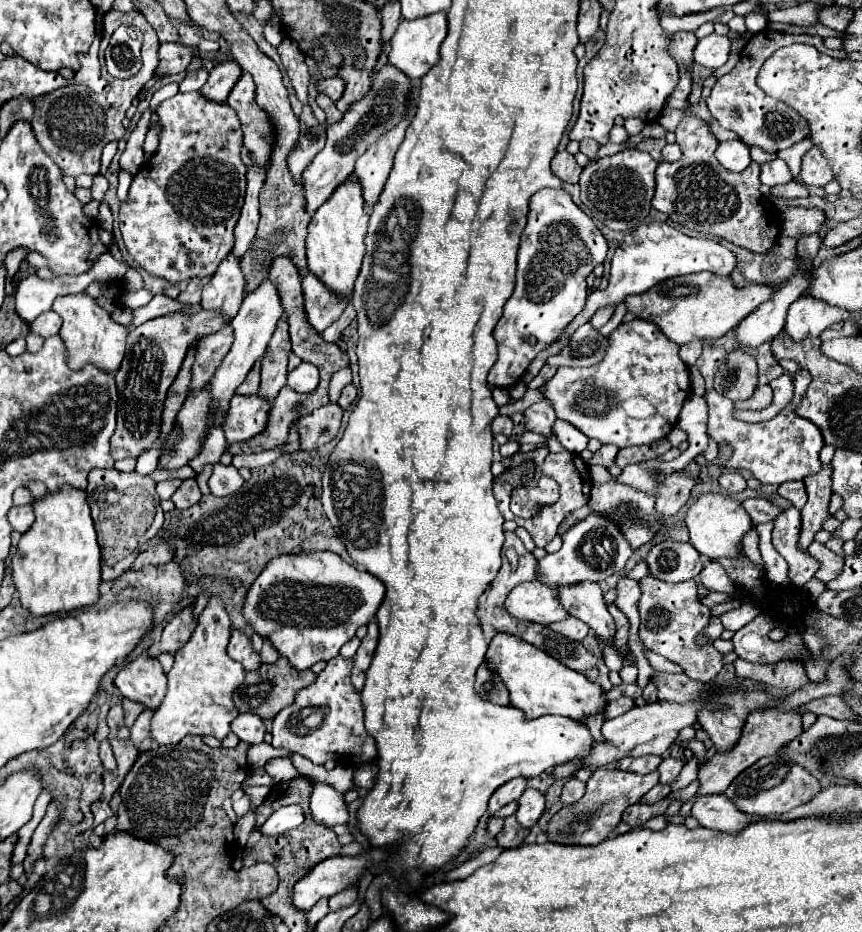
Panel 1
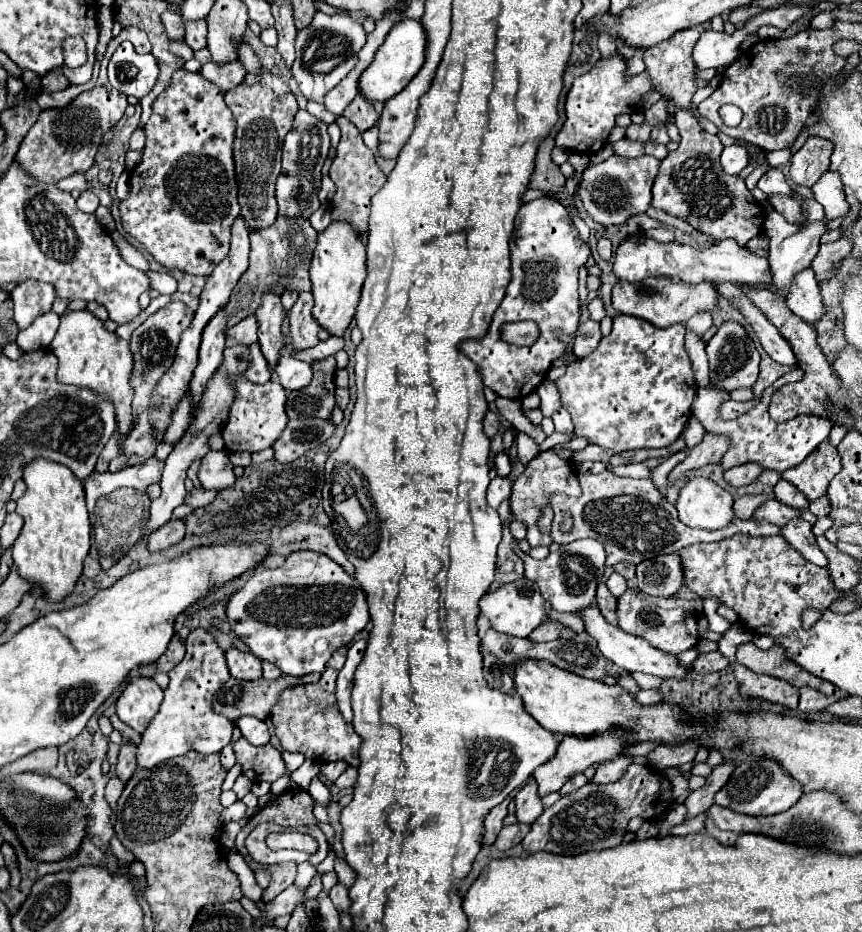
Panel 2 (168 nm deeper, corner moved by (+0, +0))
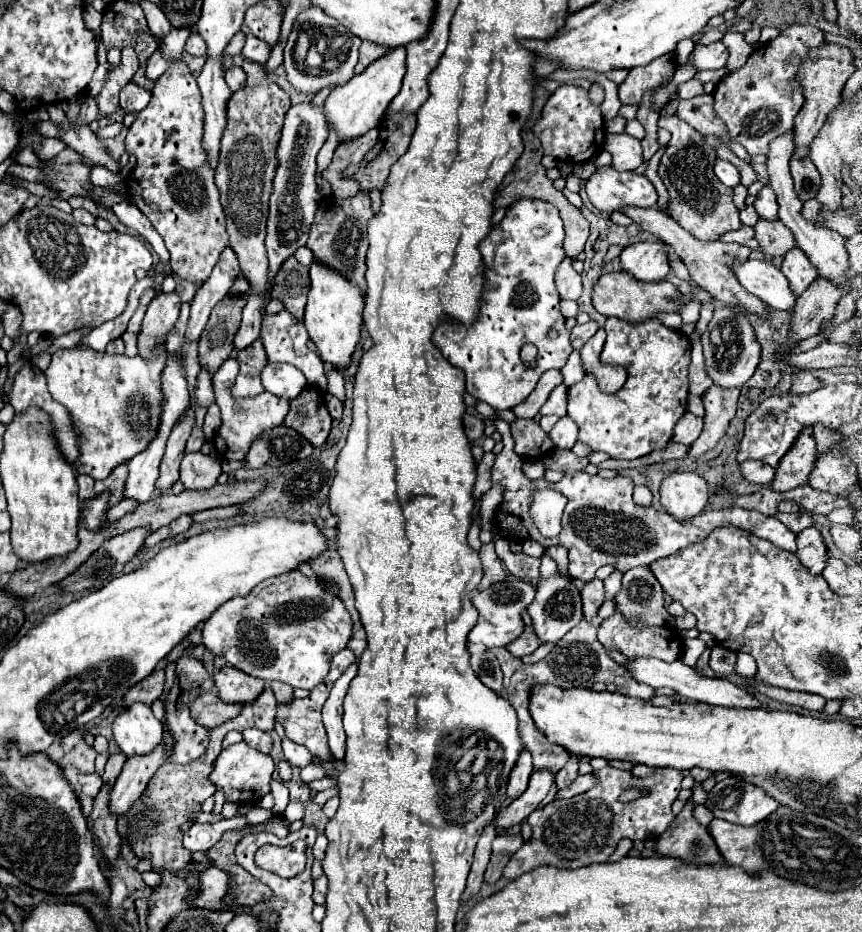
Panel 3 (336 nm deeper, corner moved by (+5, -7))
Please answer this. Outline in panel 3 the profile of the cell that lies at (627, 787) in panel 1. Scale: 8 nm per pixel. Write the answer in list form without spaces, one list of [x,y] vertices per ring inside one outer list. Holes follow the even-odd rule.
[[[605,766],[595,772],[599,776],[599,786],[587,790],[581,796],[569,800],[553,800],[545,808],[537,808],[529,814],[527,822],[533,828],[531,840],[527,840],[509,860],[503,876],[517,878],[541,864],[557,868],[581,868],[597,862],[607,862],[621,838],[629,840],[649,840],[661,836],[673,822],[671,804],[681,790],[681,772],[673,768],[659,768],[651,778],[637,778],[627,770]],[[629,788],[647,788],[647,794],[633,802],[619,802],[621,792]]]

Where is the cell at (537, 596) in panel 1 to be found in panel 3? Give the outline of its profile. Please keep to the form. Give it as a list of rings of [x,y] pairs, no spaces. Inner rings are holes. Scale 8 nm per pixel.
[[[507,580],[501,584],[493,584],[491,588],[487,588],[483,592],[475,592],[473,604],[479,612],[479,622],[469,632],[469,642],[481,642],[487,648],[507,646],[509,642],[513,642],[513,638],[517,638],[525,630],[521,612],[527,610],[527,606],[533,602],[533,598],[535,598],[535,588],[533,588],[533,584],[529,584],[525,580]]]

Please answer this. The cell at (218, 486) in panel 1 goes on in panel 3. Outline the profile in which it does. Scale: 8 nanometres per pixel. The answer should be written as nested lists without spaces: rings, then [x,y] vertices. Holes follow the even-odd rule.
[[[191,452],[183,456],[181,462],[181,482],[187,490],[205,490],[215,486],[221,474],[221,462],[213,456],[201,452]]]

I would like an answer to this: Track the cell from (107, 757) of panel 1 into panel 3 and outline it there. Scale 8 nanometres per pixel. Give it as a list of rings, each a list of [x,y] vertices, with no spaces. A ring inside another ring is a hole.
[[[97,773],[79,776],[79,780],[81,780],[81,784],[83,784],[83,792],[89,794],[91,798],[93,798],[93,796],[101,790],[101,786],[103,786],[103,780],[101,780],[101,776]]]

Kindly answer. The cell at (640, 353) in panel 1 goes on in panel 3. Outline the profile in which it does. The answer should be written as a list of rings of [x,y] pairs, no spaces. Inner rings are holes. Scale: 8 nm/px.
[[[607,318],[605,322],[607,342],[601,352],[603,364],[623,366],[627,370],[627,382],[615,394],[605,394],[599,390],[593,374],[585,374],[585,378],[569,388],[567,416],[579,426],[579,442],[587,444],[591,450],[607,452],[611,458],[633,460],[653,450],[663,450],[673,438],[673,428],[679,418],[687,412],[689,398],[689,380],[687,368],[691,362],[691,344],[683,332],[673,332],[661,324],[661,320],[649,320],[645,324],[629,324],[619,318]]]

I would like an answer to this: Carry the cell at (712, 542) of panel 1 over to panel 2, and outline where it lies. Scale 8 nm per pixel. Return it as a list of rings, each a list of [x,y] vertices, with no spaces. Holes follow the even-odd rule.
[[[694,477],[680,489],[676,509],[688,527],[722,529],[734,517],[732,501],[732,495],[712,479]]]

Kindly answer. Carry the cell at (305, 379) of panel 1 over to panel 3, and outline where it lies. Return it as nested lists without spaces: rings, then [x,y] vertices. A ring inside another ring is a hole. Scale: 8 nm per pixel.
[[[269,362],[261,372],[263,388],[281,398],[297,398],[301,390],[307,386],[305,376],[291,364],[273,364]]]

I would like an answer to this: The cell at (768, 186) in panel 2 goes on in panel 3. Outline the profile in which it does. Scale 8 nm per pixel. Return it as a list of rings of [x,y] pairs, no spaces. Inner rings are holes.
[[[769,186],[761,188],[753,206],[761,218],[767,218],[767,220],[777,218],[777,196],[773,194],[773,190],[769,190]]]

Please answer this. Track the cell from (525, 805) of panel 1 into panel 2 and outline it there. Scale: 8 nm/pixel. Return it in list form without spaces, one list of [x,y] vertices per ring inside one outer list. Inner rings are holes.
[[[530,781],[530,783],[522,785],[518,789],[518,793],[514,795],[514,803],[516,803],[518,821],[520,823],[528,823],[528,825],[534,823],[544,811],[542,801],[540,801],[540,797],[536,793],[536,781]]]

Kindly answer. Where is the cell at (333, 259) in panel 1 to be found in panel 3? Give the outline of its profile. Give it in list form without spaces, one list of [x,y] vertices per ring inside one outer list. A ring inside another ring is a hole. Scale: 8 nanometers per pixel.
[[[325,262],[311,264],[311,290],[305,306],[305,328],[309,338],[317,346],[317,354],[323,362],[333,368],[345,368],[351,360],[351,354],[359,342],[361,332],[361,310],[363,310],[363,290],[349,282],[343,274],[337,274],[333,266],[325,266]]]

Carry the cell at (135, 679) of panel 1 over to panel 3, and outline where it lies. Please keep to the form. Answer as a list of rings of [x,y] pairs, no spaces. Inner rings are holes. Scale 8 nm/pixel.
[[[135,702],[115,718],[113,736],[127,756],[147,754],[161,742],[161,722],[149,706]]]

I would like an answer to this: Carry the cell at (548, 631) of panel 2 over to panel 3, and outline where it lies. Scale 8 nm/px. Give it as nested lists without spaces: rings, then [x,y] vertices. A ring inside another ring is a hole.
[[[527,628],[517,640],[513,640],[513,642],[507,646],[507,650],[509,650],[513,656],[517,656],[517,658],[527,656],[527,654],[533,654],[537,648],[539,648],[537,634],[533,634],[533,630],[529,630],[529,628]]]

